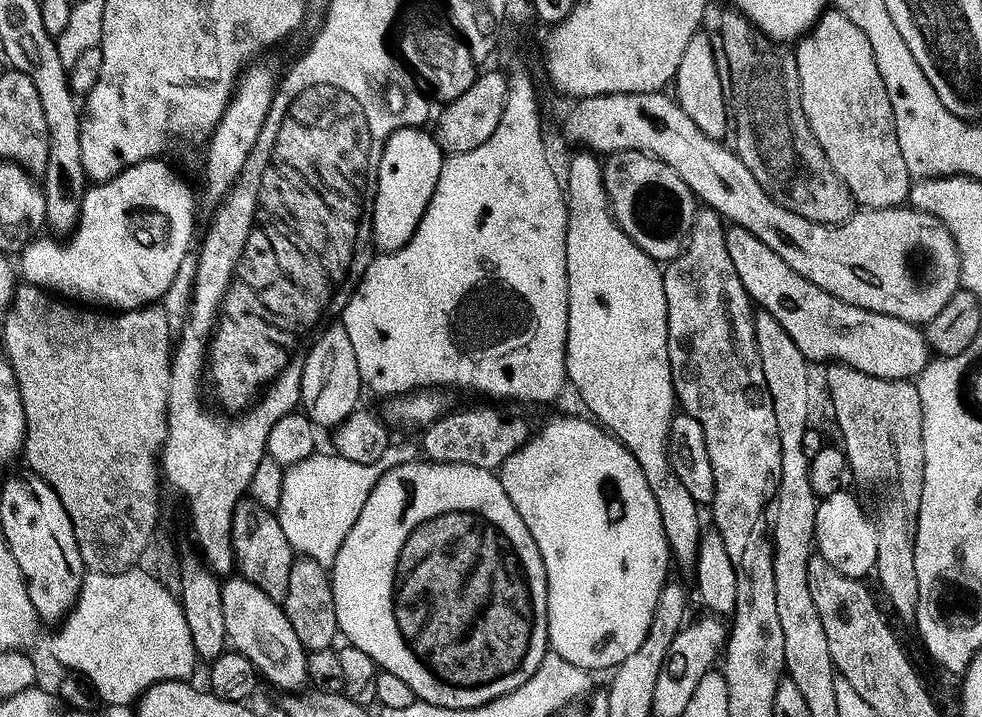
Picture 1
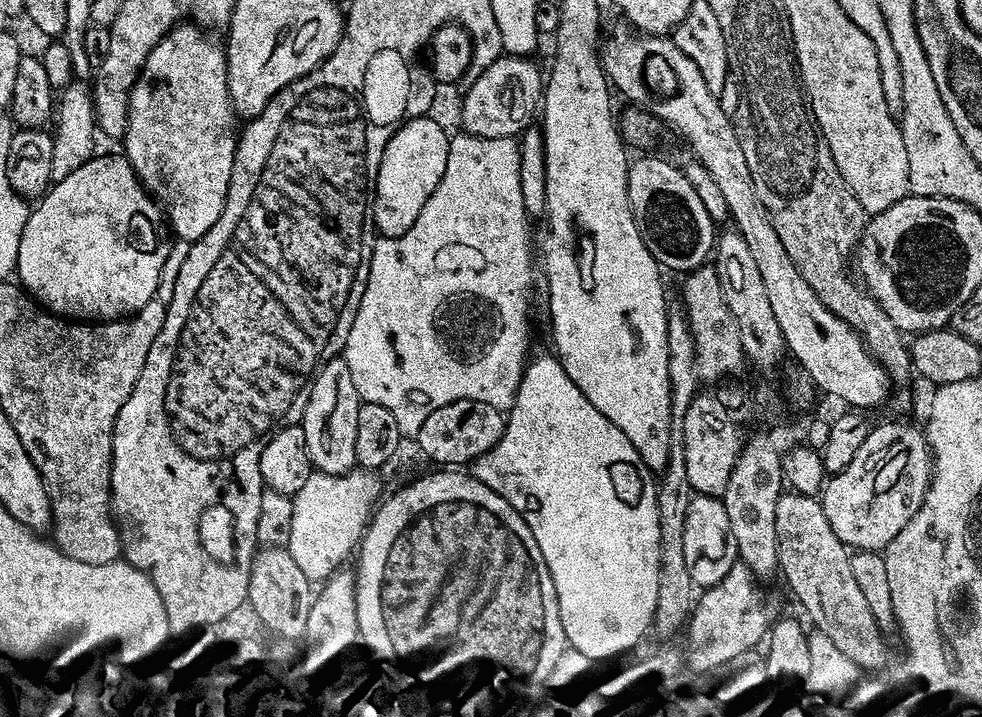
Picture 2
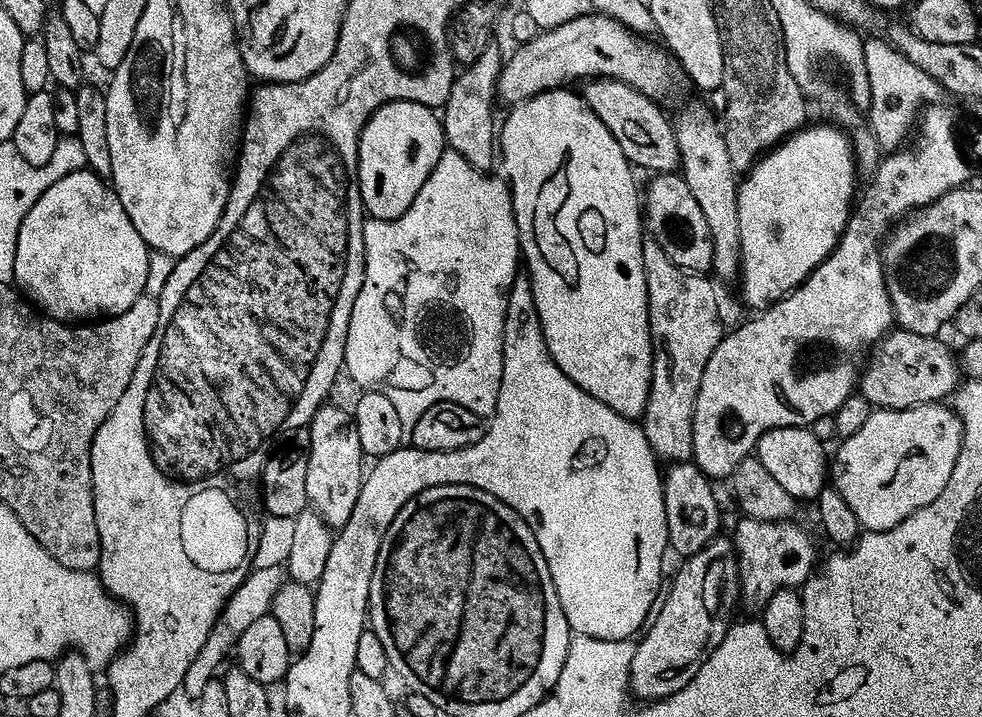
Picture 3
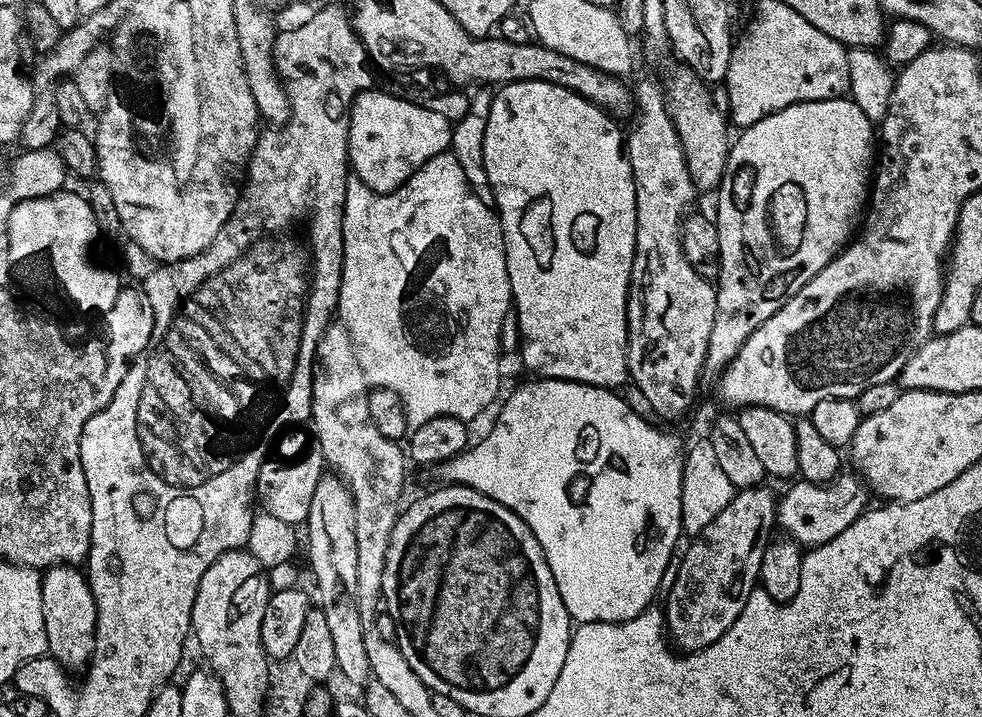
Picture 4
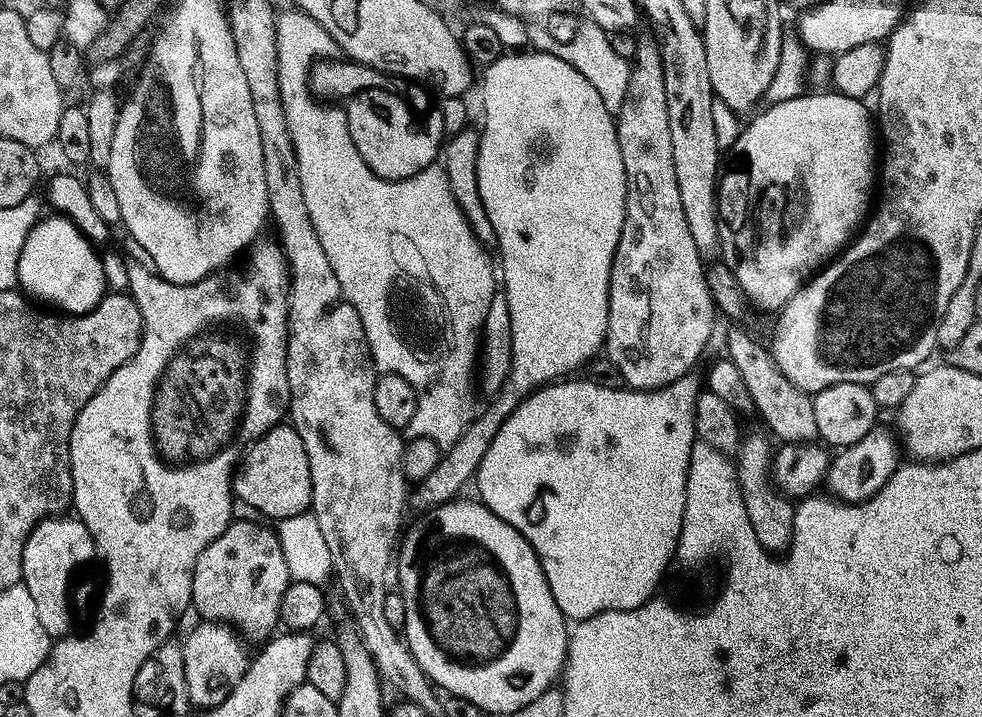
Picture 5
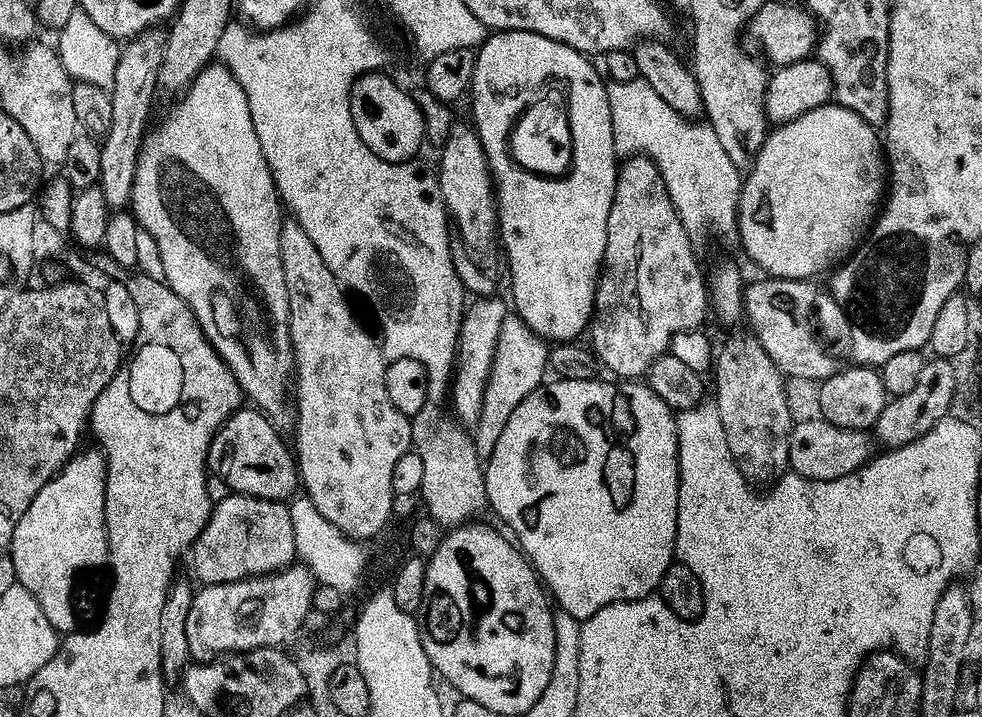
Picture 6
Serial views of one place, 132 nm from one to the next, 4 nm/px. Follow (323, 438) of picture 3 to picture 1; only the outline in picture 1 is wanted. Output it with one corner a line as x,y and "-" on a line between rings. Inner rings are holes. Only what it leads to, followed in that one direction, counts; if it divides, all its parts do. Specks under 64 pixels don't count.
343,323
332,324
312,344
308,357
302,360
302,390
300,403
303,411
312,419
312,423
321,429
335,429
350,413
357,411
362,393
358,358
354,354
354,345

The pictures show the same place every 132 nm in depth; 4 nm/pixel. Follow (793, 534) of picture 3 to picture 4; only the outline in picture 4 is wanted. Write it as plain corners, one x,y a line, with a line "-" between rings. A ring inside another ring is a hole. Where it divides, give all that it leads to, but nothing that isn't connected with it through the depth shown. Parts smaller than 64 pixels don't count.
852,470
841,471
824,484
811,484
803,478
796,481
797,484
790,485
784,496
782,492
779,497
776,505
776,524
788,531
785,532
787,539
795,540
805,549
817,548
819,544
838,538
838,534
846,530
846,526
853,524
865,512
869,503
867,500
870,492
865,481

